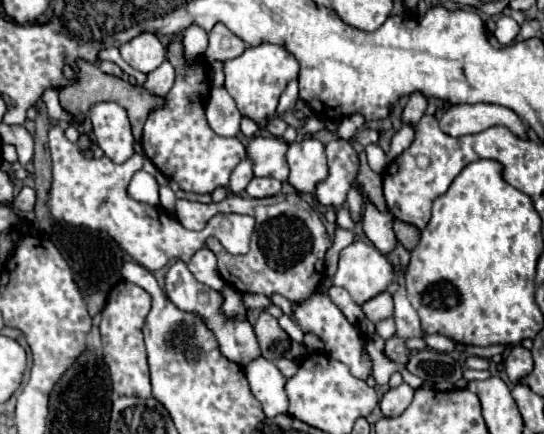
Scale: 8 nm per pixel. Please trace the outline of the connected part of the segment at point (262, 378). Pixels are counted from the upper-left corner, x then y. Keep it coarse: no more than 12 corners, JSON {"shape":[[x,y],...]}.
{"shape":[[266,358],[244,368],[268,418],[288,410],[286,378]]}

